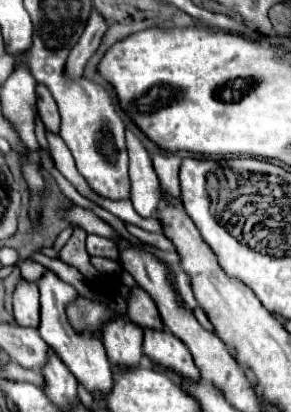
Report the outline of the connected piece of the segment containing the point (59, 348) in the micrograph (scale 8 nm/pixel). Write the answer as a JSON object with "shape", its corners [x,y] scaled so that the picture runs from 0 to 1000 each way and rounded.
{"shape":[[[168,653],[127,682],[127,697],[141,706],[141,794],[134,794],[141,818],[210,867],[210,876],[237,891],[237,900],[265,915],[265,925],[292,934],[292,944],[306,954],[347,949],[368,959],[388,939],[388,905],[381,905],[381,881],[368,871],[354,833],[333,833],[333,823],[292,823],[292,813],[265,813],[265,803],[251,803],[251,789],[237,784],[237,774],[223,765],[223,745],[237,735],[251,735],[251,726],[265,726],[258,697],[210,682]]]}

